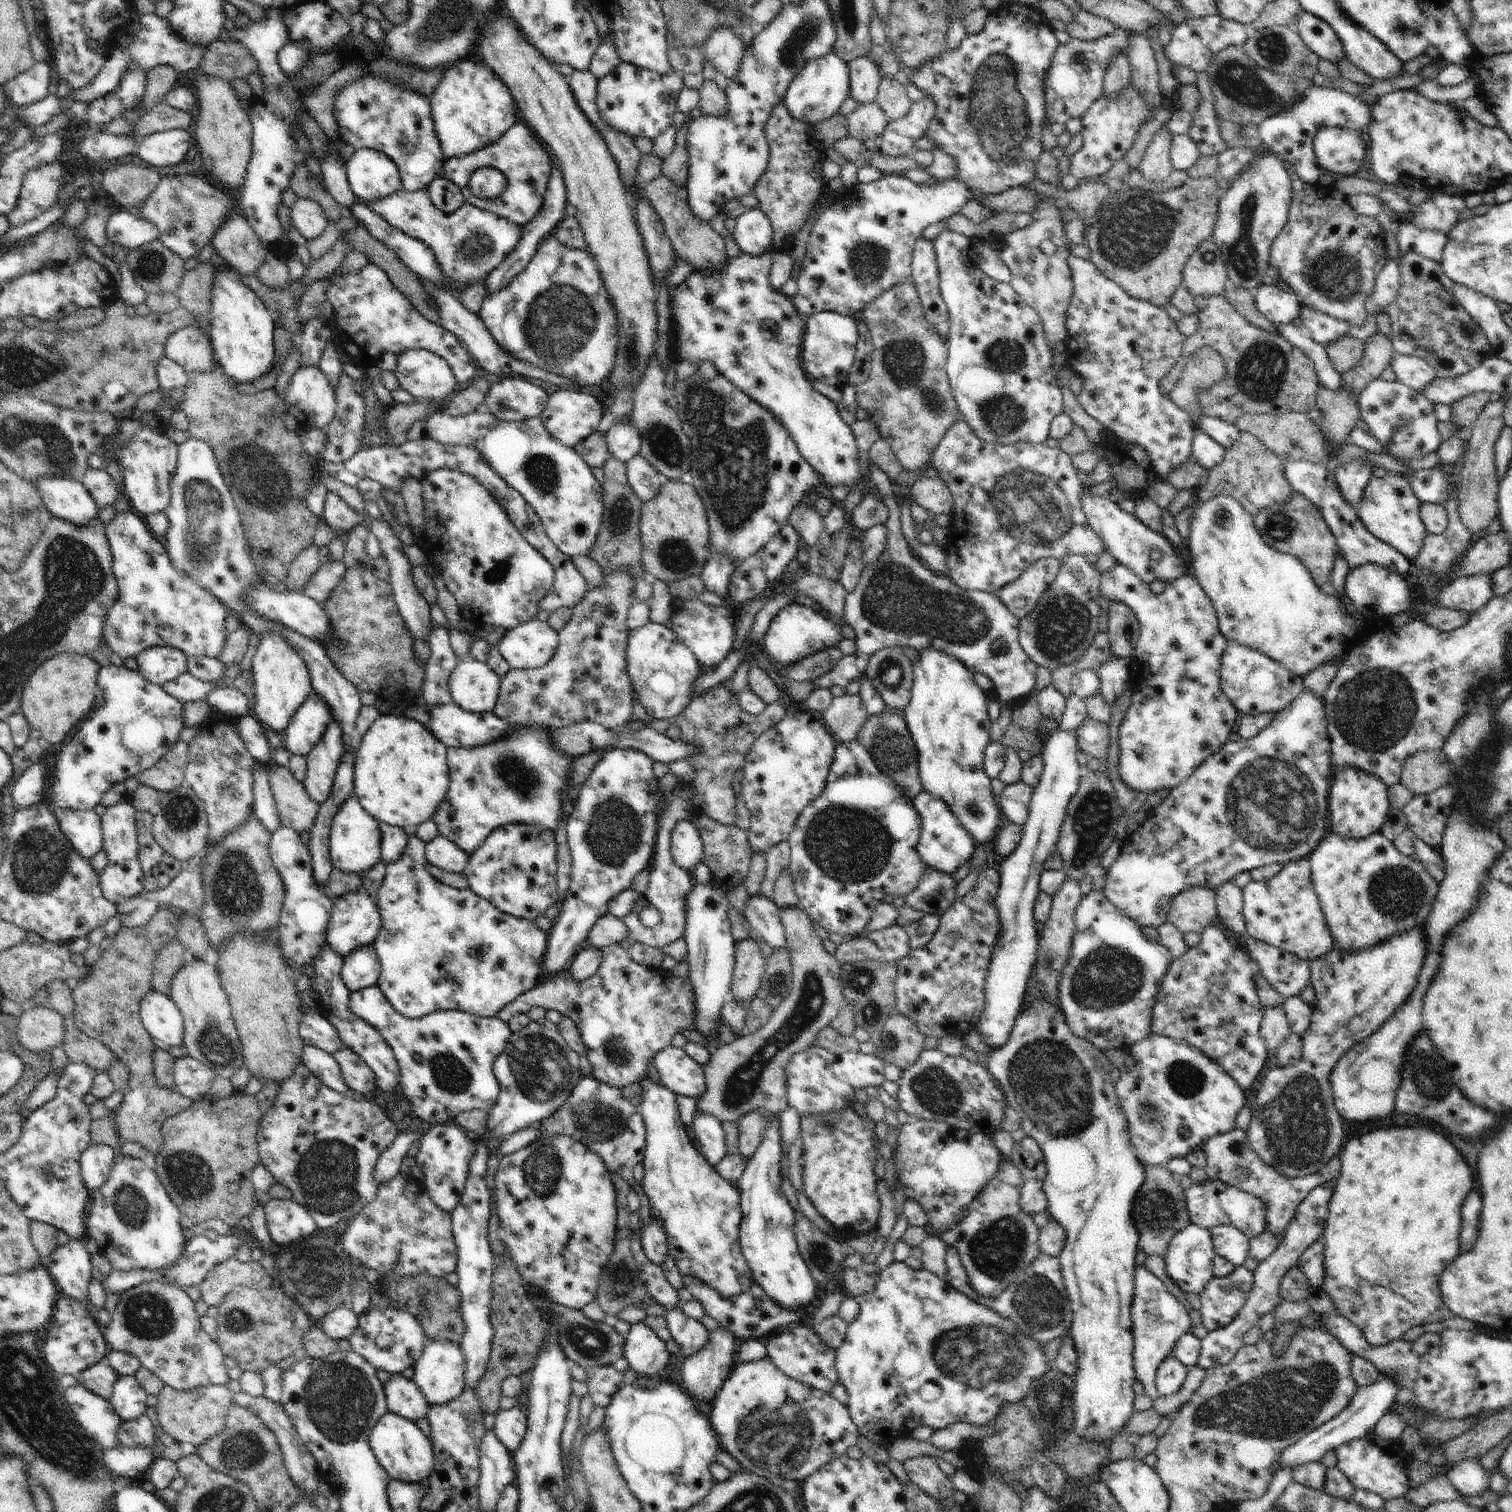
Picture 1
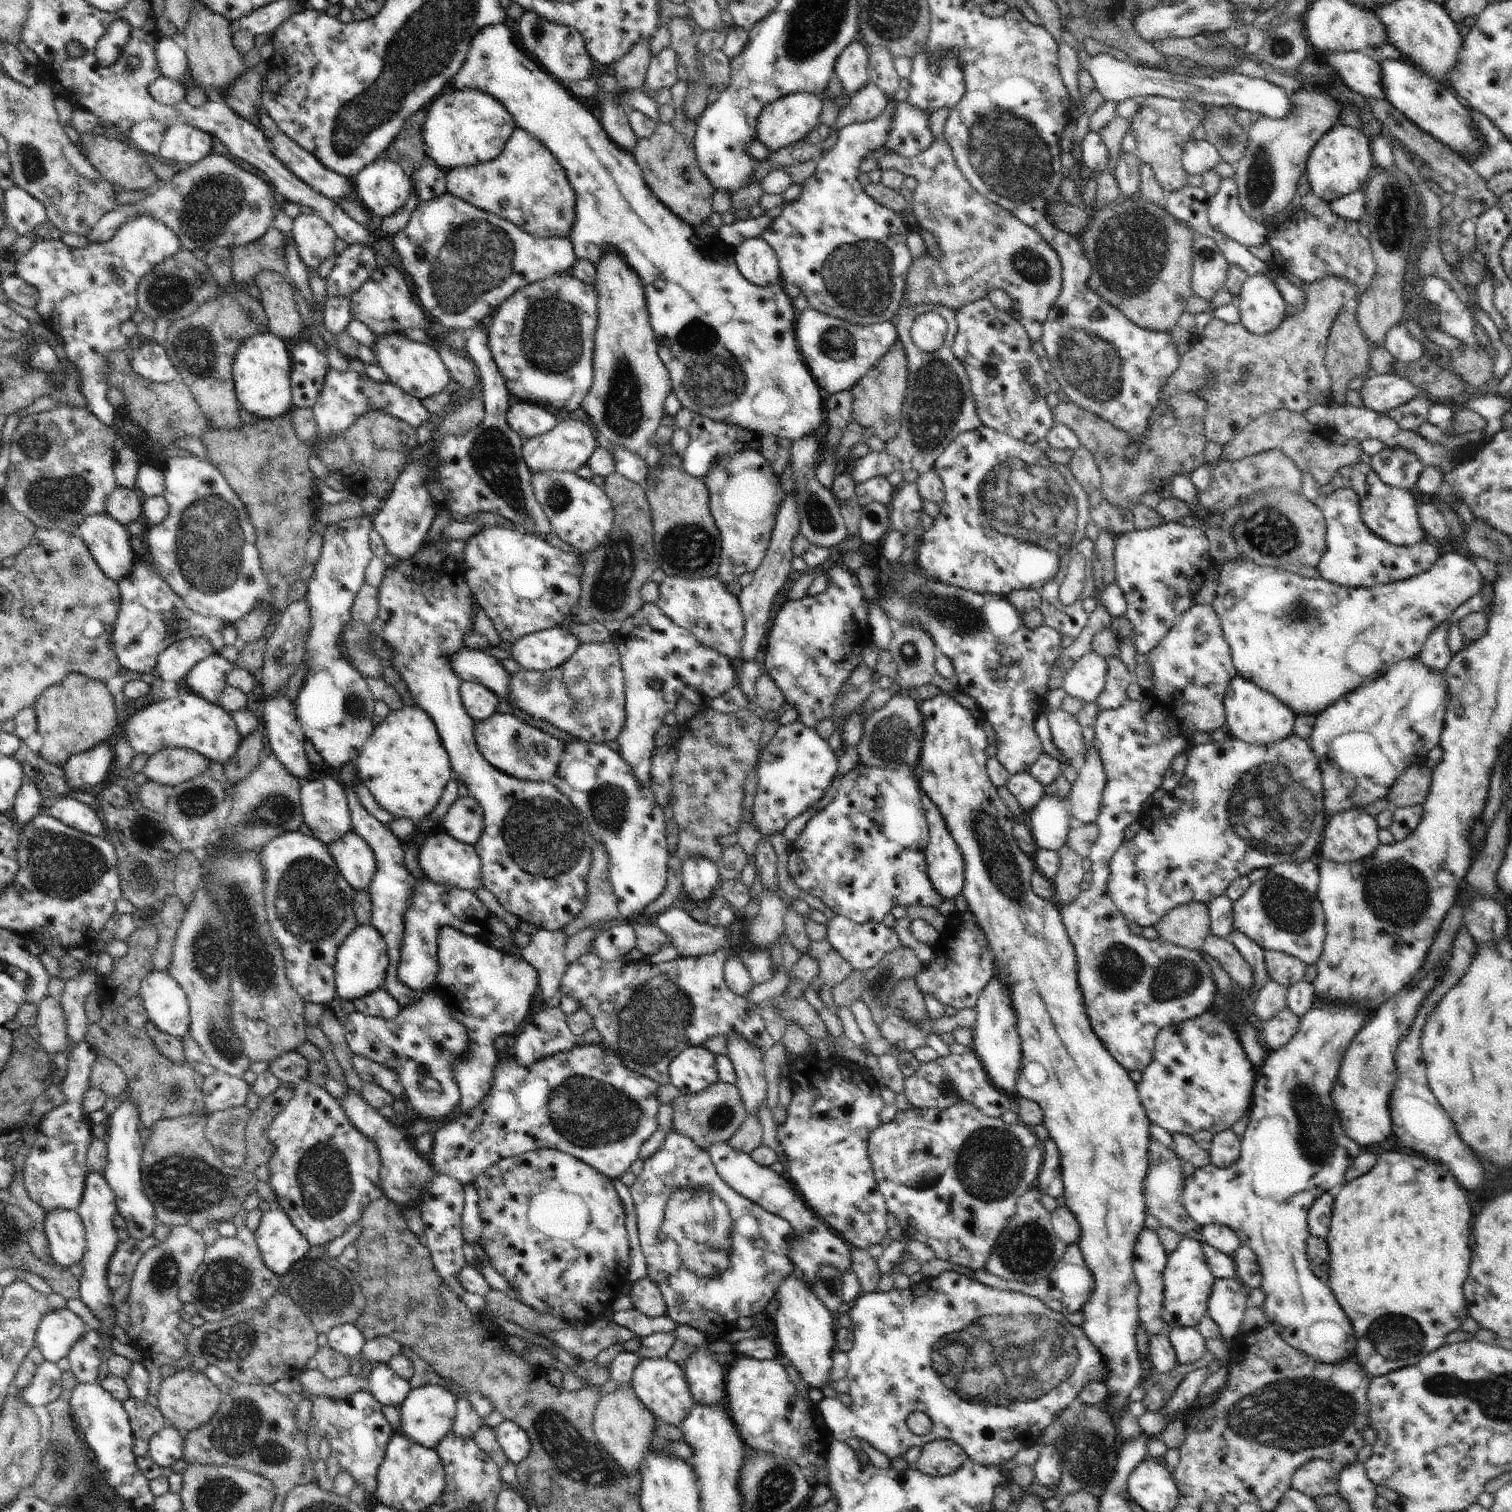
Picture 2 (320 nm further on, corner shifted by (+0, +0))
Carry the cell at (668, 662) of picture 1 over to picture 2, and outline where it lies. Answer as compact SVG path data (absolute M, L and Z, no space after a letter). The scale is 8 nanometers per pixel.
M655 603L644 604L637 617L622 623L622 628L612 633L612 642L620 654L625 683L626 718L616 741L617 750L630 764L640 786L651 788L650 768L656 752L653 739L666 714L682 698L700 708L710 707L718 696L738 684L738 662L700 644L688 630L666 618Z

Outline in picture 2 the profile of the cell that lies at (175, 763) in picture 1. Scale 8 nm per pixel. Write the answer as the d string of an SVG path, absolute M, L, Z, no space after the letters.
M164 748L148 758L143 773L148 781L176 787L203 775L211 761L200 752L180 748Z

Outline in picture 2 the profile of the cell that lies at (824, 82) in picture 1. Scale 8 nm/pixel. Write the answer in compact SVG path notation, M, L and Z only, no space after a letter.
M812 92L790 93L786 97L772 102L764 108L760 114L759 124L756 124L756 139L760 140L770 153L778 152L780 148L786 148L790 144L796 144L817 128L820 124L823 99Z

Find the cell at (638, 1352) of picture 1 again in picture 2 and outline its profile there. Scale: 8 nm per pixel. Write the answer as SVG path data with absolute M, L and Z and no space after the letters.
M644 1358L634 1370L631 1386L642 1404L652 1412L660 1423L672 1424L681 1429L688 1412L692 1410L693 1400L686 1380L684 1367L668 1358Z

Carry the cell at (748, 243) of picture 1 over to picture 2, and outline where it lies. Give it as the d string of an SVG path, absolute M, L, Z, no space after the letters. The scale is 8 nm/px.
M748 238L735 250L738 271L756 286L773 286L783 283L774 248L764 238Z

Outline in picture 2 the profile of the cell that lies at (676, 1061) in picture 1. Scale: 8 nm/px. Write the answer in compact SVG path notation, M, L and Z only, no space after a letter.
M702 1046L689 1047L680 1052L668 1068L669 1083L678 1088L681 1095L703 1092L719 1077L716 1070L716 1055Z

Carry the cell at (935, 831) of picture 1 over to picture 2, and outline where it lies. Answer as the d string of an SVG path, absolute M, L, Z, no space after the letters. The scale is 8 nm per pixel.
M923 791L920 800L924 806L929 832L926 850L928 877L943 900L953 900L963 892L964 860L936 804Z

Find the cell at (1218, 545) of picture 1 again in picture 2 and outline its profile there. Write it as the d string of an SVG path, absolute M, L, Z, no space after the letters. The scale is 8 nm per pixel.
M1446 552L1446 554L1441 555L1432 564L1432 568L1419 576L1374 588L1349 588L1328 582L1324 578L1318 578L1318 580L1304 578L1295 573L1295 568L1278 569L1274 566L1264 566L1262 568L1254 560L1245 557L1224 562L1218 572L1220 574L1218 574L1218 584L1216 584L1216 598L1212 600L1211 606L1220 618L1220 622L1222 622L1222 632L1224 632L1224 638L1230 646L1232 664L1237 674L1252 680L1254 684L1258 684L1266 692L1272 692L1272 695L1276 696L1280 702L1284 702L1294 714L1316 715L1324 712L1331 703L1336 703L1336 700L1339 700L1342 696L1346 696L1346 694L1354 692L1356 688L1376 680L1380 676L1380 672L1386 672L1392 664L1398 664L1400 660L1405 659L1413 660L1416 656L1419 656L1428 636L1434 632L1434 628L1438 628L1440 622L1445 624L1457 608L1468 602L1472 596L1480 594L1483 583L1480 570L1476 568L1474 557L1467 558L1458 552Z

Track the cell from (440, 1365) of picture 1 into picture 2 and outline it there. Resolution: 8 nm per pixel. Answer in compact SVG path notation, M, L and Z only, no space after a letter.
M434 1384L414 1388L400 1407L399 1434L412 1438L412 1442L422 1444L422 1446L426 1446L431 1450L436 1450L436 1446L442 1440L442 1436L453 1430L456 1410L457 1397L447 1388Z

